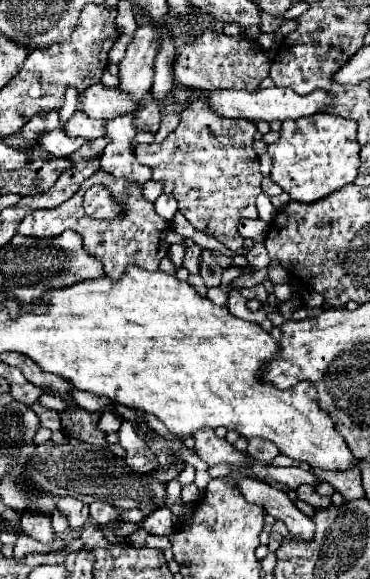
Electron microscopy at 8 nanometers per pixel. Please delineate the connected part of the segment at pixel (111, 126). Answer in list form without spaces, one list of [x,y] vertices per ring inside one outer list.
[[[136,111],[130,113],[132,115],[116,115],[114,119],[106,119],[104,137],[110,139],[110,143],[100,155],[100,169],[130,183],[144,185],[152,179],[152,171],[140,165],[132,153],[132,141],[138,135],[138,129],[134,127]]]

